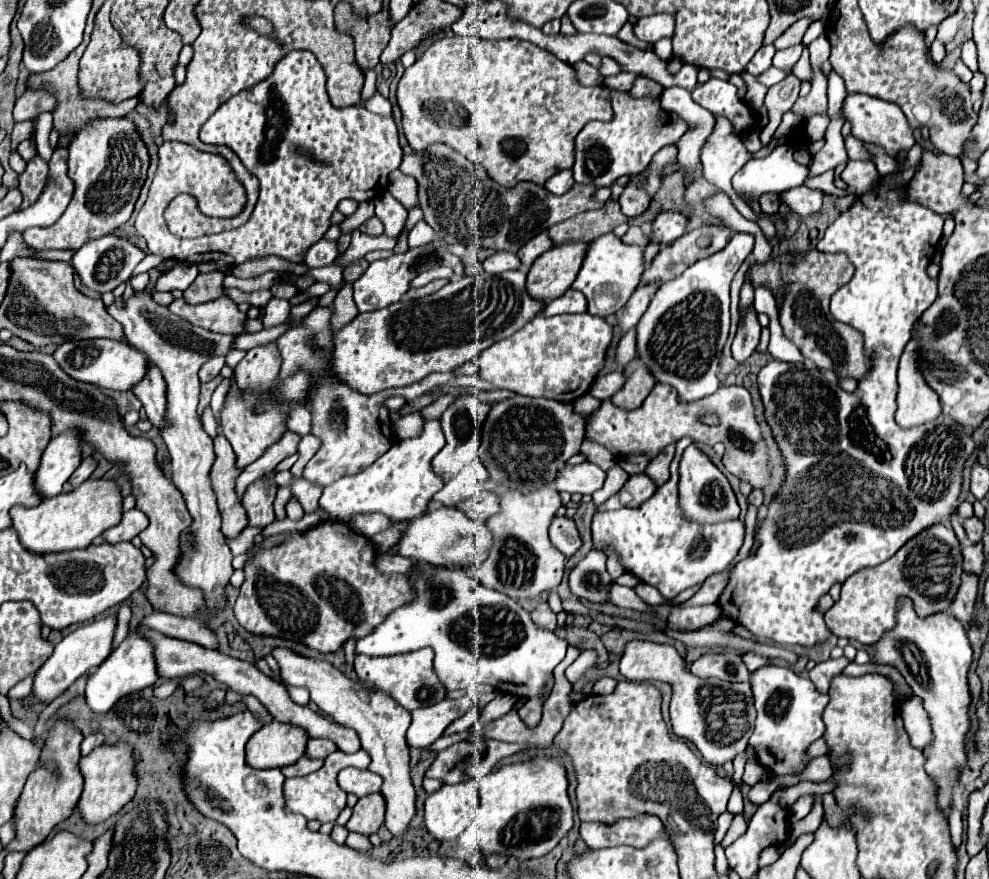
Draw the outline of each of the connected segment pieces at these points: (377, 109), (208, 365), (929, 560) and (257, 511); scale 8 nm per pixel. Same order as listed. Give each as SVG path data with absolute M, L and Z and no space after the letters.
M378 93L366 103L366 109L372 111L372 113L376 113L376 115L386 115L386 117L392 115L392 105L390 105L390 101L384 99L384 97L378 97Z
M214 357L214 359L210 359L210 361L206 361L202 367L200 367L200 383L208 383L208 381L212 381L218 373L220 373L220 369L224 367L224 357Z
M936 523L926 531L918 533L916 539L906 541L888 561L878 567L862 569L850 575L844 585L840 599L832 609L826 611L826 625L836 637L856 639L864 645L876 643L886 629L894 627L894 609L898 595L906 595L914 601L918 615L932 615L948 611L952 597L960 585L962 573L962 551L956 533L948 523Z
M258 479L246 489L246 493L242 497L242 507L246 509L248 523L252 527L264 529L276 521L276 515L272 509L276 489L278 489L278 485L274 481L266 481L266 479Z

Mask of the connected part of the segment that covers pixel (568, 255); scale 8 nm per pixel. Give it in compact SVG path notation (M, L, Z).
M574 241L560 247L552 247L544 255L540 255L526 277L528 295L542 303L564 295L564 291L570 289L572 281L580 271L584 251L586 243Z

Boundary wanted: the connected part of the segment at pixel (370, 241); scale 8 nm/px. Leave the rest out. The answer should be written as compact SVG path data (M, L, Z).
M352 229L350 235L352 235L352 243L350 243L348 251L342 253L336 259L336 265L340 265L342 269L348 267L350 263L354 263L356 259L362 259L368 251L374 251L374 249L394 249L394 245L396 245L396 239L390 239L390 237L386 239L386 235L370 237L370 235L362 233L360 229Z

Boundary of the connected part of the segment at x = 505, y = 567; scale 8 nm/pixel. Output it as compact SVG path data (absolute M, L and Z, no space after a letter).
M506 487L496 493L500 497L500 511L486 521L494 543L488 559L472 569L474 579L512 599L536 597L538 593L556 589L566 567L566 557L548 541L548 527L562 507L560 493L552 487L540 487L538 491L528 491L528 495L522 495L522 491L506 491Z

